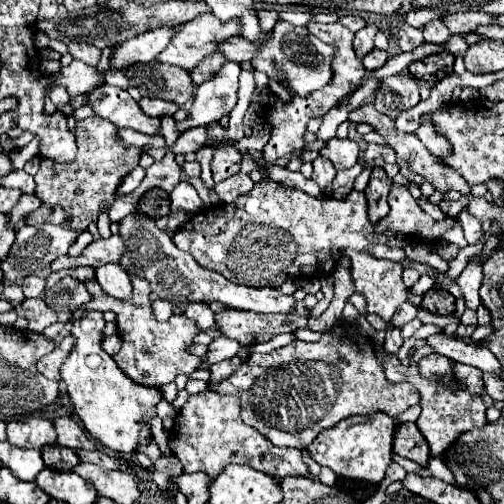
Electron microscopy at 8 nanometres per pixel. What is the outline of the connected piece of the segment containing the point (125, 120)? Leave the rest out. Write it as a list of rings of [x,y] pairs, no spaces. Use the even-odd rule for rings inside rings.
[[[103,85],[89,95],[87,103],[99,117],[111,121],[117,127],[127,127],[145,135],[155,135],[161,127],[161,121],[147,117],[141,111],[139,103],[127,93],[127,89],[121,87]]]

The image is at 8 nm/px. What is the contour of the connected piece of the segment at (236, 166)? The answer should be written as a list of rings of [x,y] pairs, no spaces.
[[[221,145],[215,149],[213,159],[211,159],[211,171],[213,171],[213,181],[225,181],[227,177],[239,173],[241,169],[241,153],[231,147],[231,145]]]

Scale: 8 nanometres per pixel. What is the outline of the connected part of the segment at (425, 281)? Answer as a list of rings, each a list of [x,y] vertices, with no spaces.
[[[428,274],[422,275],[417,283],[415,283],[415,285],[413,285],[411,288],[411,292],[415,295],[423,295],[425,292],[431,289],[434,284],[435,279],[432,276]]]

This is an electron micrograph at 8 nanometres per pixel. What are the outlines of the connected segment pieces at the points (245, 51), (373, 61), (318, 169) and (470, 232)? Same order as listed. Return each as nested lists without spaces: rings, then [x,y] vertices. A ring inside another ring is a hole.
[[[229,37],[229,41],[221,43],[217,49],[225,55],[227,61],[235,61],[235,63],[243,63],[243,61],[249,61],[253,57],[253,49],[255,49],[257,43],[251,43],[245,41],[243,37]]]
[[[373,49],[365,59],[363,59],[363,67],[367,71],[373,71],[373,69],[379,69],[383,67],[387,61],[387,53],[385,51],[379,51],[379,49]]]
[[[317,157],[315,161],[313,161],[313,167],[315,167],[315,171],[313,171],[313,181],[321,187],[321,189],[325,189],[331,181],[333,181],[333,177],[335,177],[335,169],[333,169],[333,165],[329,165],[329,159],[323,159],[323,157]]]
[[[463,211],[463,213],[459,215],[459,221],[461,221],[461,225],[463,225],[465,239],[467,239],[469,243],[477,243],[481,237],[485,237],[485,235],[481,233],[481,223],[479,223],[475,217],[471,217],[467,211]]]

